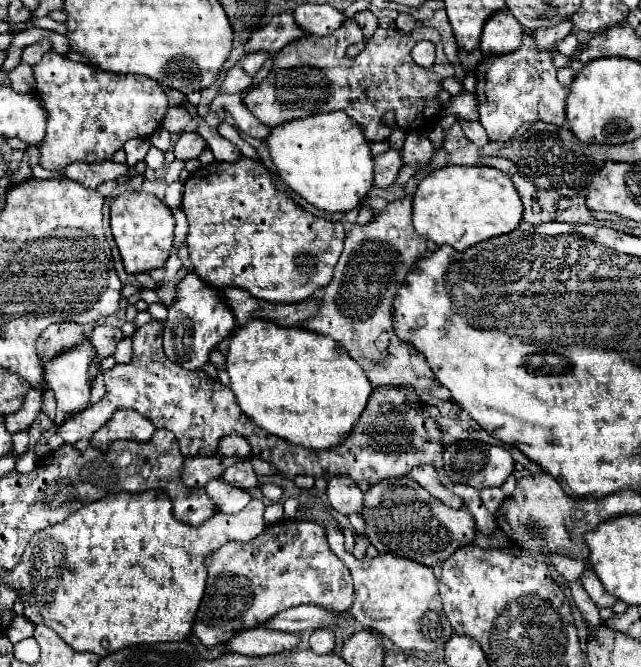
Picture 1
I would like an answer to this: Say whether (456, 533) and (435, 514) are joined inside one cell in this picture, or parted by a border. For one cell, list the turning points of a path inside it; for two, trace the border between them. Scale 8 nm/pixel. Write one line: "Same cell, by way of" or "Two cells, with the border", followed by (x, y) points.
Same cell, by way of (456, 530)

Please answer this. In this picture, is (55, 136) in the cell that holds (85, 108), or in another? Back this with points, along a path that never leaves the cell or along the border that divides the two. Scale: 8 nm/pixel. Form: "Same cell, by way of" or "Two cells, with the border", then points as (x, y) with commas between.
Same cell, by way of (75, 129)

